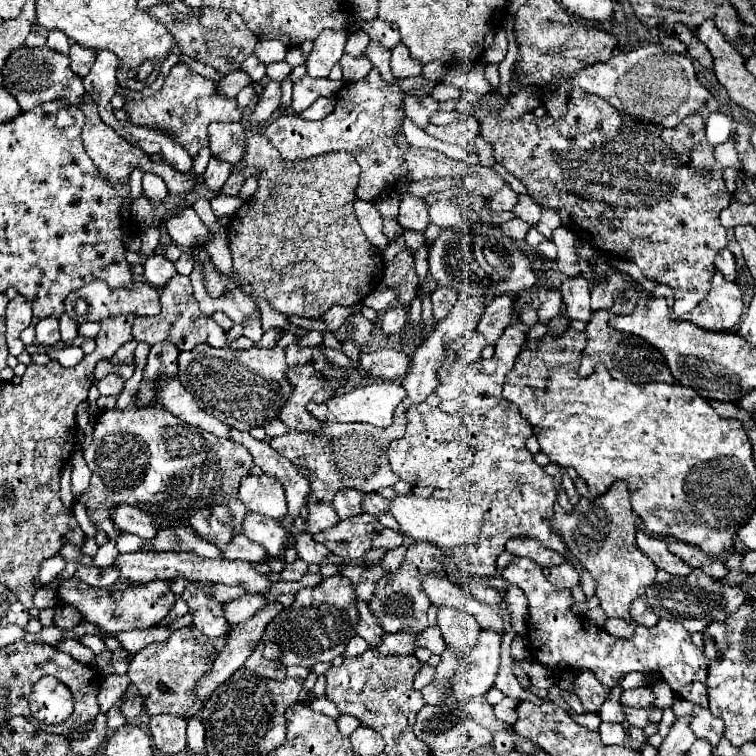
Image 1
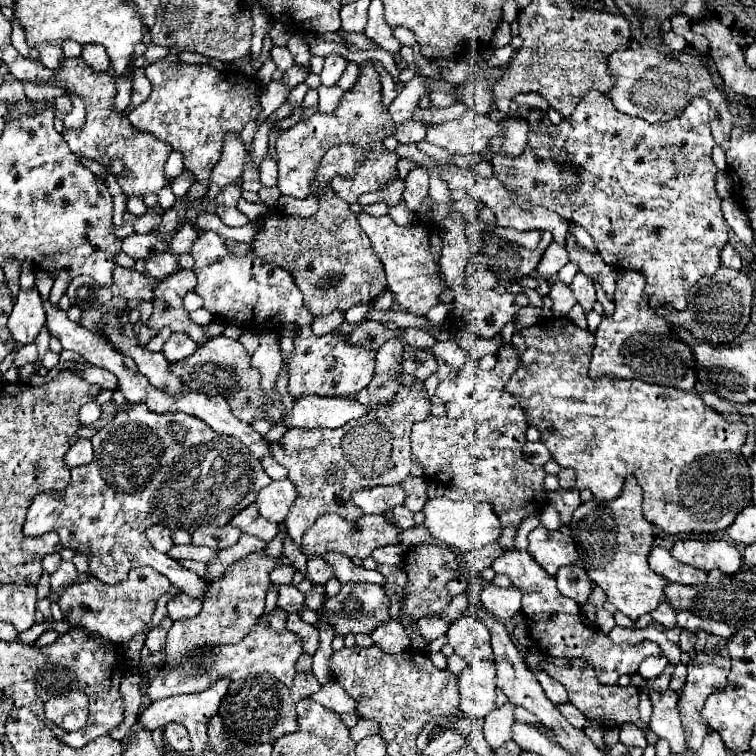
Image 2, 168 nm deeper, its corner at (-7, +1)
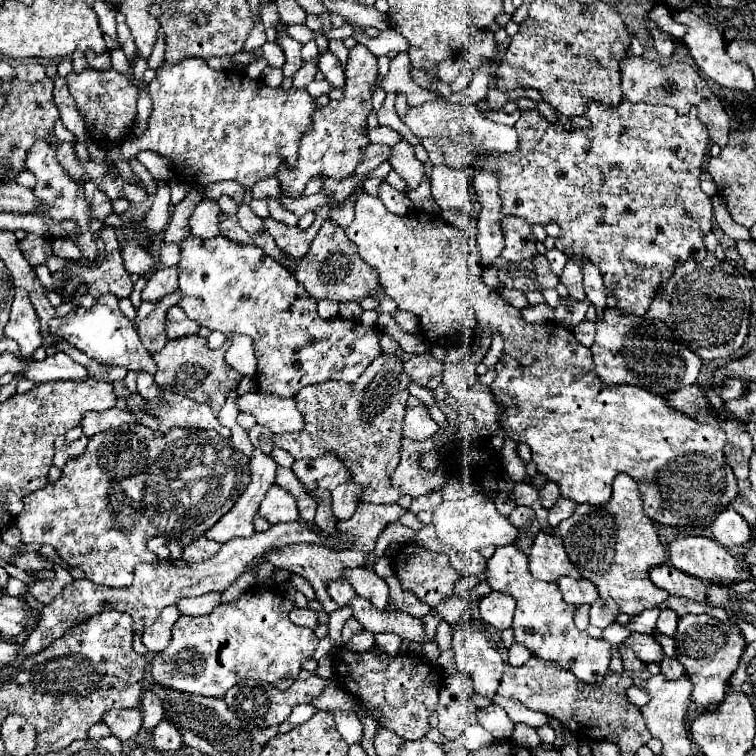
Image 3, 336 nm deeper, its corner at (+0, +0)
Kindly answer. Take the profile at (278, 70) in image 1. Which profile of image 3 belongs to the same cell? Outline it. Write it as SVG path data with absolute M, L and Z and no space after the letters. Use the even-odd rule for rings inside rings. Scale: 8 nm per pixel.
M265 43L263 45L263 59L267 61L267 65L271 67L283 67L285 57L283 57L283 49L277 43Z

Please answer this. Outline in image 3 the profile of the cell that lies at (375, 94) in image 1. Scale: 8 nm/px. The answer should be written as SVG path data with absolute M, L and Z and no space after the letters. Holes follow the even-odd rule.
M355 45L355 49L349 51L349 61L345 67L345 87L343 87L343 99L341 101L329 101L327 105L319 107L313 113L313 127L303 135L299 145L299 157L293 167L287 167L287 163L281 163L277 171L279 187L285 197L299 199L303 195L305 185L315 175L327 175L335 179L347 179L355 173L367 145L369 137L365 133L367 129L367 117L373 111L371 105L371 85L377 81L377 57L369 53L365 45Z

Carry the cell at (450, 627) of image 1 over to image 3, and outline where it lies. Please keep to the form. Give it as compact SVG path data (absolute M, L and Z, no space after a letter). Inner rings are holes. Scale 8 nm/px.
M455 623L451 629L457 669L473 677L475 693L493 697L505 667L501 653L471 623Z

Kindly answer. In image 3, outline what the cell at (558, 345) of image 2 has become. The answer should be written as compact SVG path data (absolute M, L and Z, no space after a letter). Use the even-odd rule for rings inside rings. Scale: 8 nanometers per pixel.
M367 193L359 195L355 203L355 219L345 233L357 245L363 261L375 267L383 291L397 303L397 307L419 317L421 335L427 343L453 346L453 343L461 343L462 335L491 335L495 329L503 335L505 349L497 363L497 377L491 383L495 401L505 405L501 425L513 441L531 447L533 463L539 473L547 475L549 481L555 481L563 497L575 503L603 505L611 499L611 483L615 475L623 471L637 481L645 513L661 525L675 527L711 525L713 519L737 499L737 477L727 465L723 453L725 431L709 423L699 423L687 413L671 407L665 397L653 395L641 387L611 387L601 383L594 373L591 349L581 345L573 331L557 323L525 323L521 313L509 301L481 281L475 237L465 237L463 229L445 223L439 215L415 211L413 217L405 217L389 213L381 199Z

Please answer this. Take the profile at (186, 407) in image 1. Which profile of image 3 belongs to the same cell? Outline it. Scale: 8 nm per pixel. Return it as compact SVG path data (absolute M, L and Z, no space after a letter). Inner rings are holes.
M101 295L91 309L79 307L77 311L69 313L67 317L55 317L49 321L49 331L53 335L63 337L69 341L73 347L83 351L85 355L93 357L99 363L107 365L121 365L125 369L135 369L135 371L147 371L151 375L157 373L157 367L153 363L151 353L143 347L137 331L133 329L131 321L121 313L119 309L119 299L115 295Z

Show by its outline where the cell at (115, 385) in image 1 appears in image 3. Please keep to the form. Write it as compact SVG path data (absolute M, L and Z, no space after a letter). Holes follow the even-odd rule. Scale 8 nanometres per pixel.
M57 351L53 357L47 357L45 361L35 361L25 371L25 377L37 383L55 381L55 379L71 379L73 383L81 383L81 379L87 377L87 369L75 363L67 353Z

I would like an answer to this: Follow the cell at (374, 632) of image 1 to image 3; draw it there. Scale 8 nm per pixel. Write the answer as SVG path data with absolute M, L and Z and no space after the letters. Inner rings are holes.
M377 633L375 635L375 643L387 653L387 655L397 655L399 649L401 649L401 643L403 639L395 633Z

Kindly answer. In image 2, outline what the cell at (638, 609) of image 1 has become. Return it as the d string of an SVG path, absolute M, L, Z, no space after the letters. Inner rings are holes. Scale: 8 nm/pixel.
M662 602L656 612L652 612L652 618L664 626L664 628L674 628L676 626L676 610L668 606L668 602Z

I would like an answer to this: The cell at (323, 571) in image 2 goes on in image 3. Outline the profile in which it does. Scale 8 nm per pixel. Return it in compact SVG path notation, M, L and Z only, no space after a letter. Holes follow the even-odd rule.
M345 579L329 581L329 583L327 583L327 593L331 595L331 599L333 599L333 601L337 601L337 603L339 603L339 607L345 607L345 605L355 597L353 587L351 587Z

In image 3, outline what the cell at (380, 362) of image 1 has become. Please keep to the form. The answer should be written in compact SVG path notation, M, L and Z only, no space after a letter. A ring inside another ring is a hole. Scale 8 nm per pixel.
M429 351L421 353L421 355L411 355L403 363L403 369L413 381L417 381L419 385L423 385L427 389L435 389L441 383L443 363L439 359L435 359Z

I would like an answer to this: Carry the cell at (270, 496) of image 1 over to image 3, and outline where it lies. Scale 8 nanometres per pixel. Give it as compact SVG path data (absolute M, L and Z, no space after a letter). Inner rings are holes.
M273 485L267 491L267 495L261 501L257 513L261 517L265 517L271 525L275 525L275 523L289 523L289 521L297 521L299 519L295 497L291 493L287 493L279 485Z

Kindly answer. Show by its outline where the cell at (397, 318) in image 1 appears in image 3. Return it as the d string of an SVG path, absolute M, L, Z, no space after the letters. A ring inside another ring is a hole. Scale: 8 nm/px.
M381 353L373 359L373 363L365 369L365 373L357 379L357 383L343 383L343 381L325 381L319 385L309 385L301 389L295 395L295 403L301 409L305 417L305 427L301 433L283 433L275 435L273 443L293 455L293 459L307 459L307 457L319 457L327 451L339 455L347 469L355 475L355 481L365 487L363 501L371 503L397 503L399 491L391 489L389 477L395 471L399 463L399 451L401 451L401 425L403 415L407 407L407 391L409 377L403 373L401 359L397 355Z

